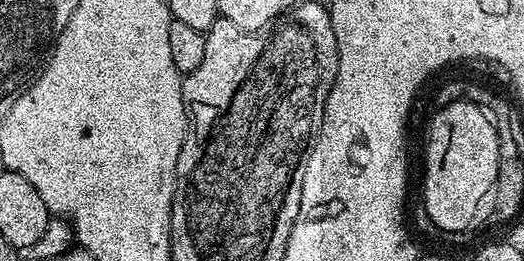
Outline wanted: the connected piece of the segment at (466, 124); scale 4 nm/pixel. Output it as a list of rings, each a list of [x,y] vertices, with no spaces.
[[[464,99],[452,101],[450,105],[439,107],[430,120],[430,129],[426,132],[426,181],[422,184],[422,200],[426,203],[426,216],[438,228],[443,228],[446,232],[466,232],[466,225],[472,219],[472,213],[480,206],[480,198],[491,190],[496,182],[498,170],[498,138],[499,133],[495,121],[477,104]]]

